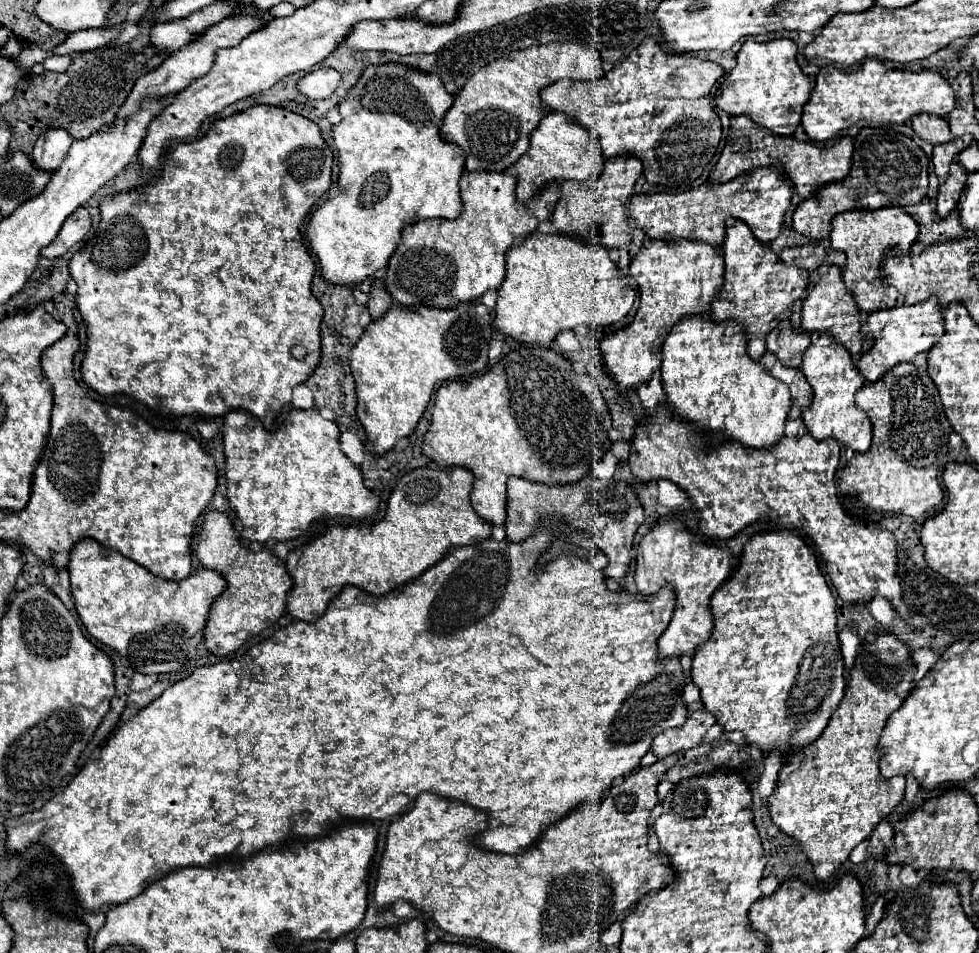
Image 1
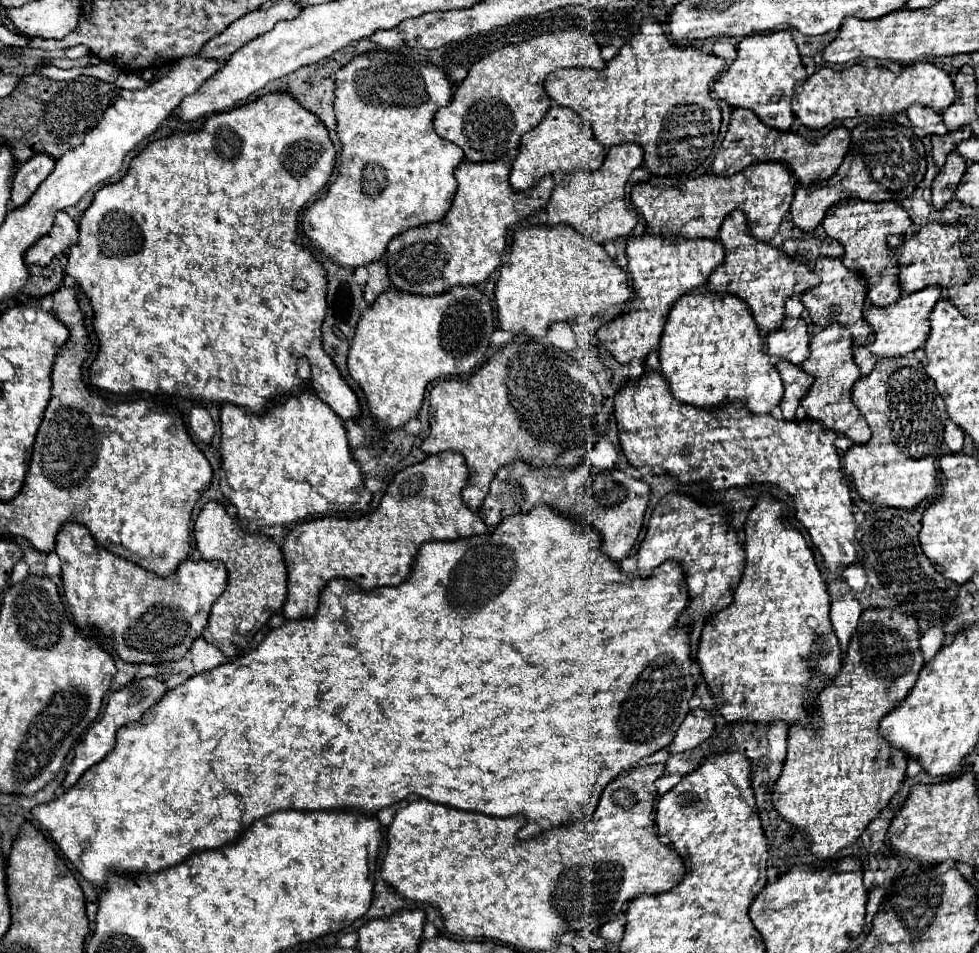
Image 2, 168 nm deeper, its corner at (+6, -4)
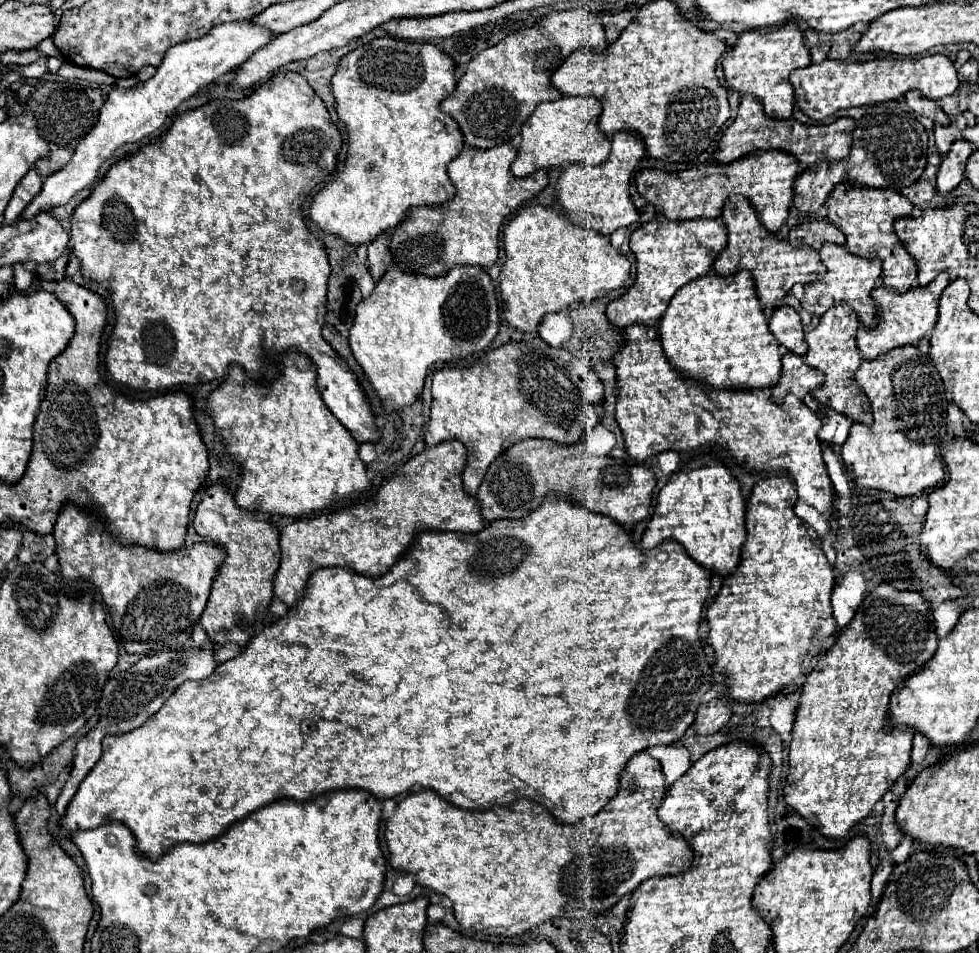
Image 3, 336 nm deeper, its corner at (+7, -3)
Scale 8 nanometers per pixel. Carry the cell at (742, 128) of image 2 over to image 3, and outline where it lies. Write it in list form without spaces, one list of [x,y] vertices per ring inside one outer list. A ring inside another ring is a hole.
[[[744,96],[740,100],[740,108],[738,108],[738,116],[736,120],[726,128],[724,136],[718,142],[718,148],[714,152],[714,158],[718,164],[730,164],[754,150],[784,150],[788,154],[792,154],[798,164],[800,170],[806,170],[818,162],[832,162],[832,160],[842,160],[850,154],[850,144],[852,144],[852,130],[856,128],[856,122],[852,118],[838,118],[834,124],[816,128],[814,132],[808,130],[808,124],[800,124],[794,118],[790,120],[774,120],[774,118],[766,118],[762,102],[754,96]]]

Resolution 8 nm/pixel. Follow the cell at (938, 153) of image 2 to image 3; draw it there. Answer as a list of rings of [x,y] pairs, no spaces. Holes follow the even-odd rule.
[[[934,124],[934,138],[936,138],[936,148],[938,148],[940,156],[944,156],[944,154],[948,154],[952,142],[956,138],[960,138],[960,130],[956,124],[948,124],[948,126]]]

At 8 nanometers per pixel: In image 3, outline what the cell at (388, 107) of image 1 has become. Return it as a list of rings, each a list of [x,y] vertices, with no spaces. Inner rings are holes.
[[[390,36],[376,38],[340,60],[332,76],[336,112],[348,132],[348,160],[336,180],[328,182],[310,204],[310,220],[324,232],[334,234],[350,246],[368,246],[382,232],[398,226],[410,208],[442,206],[456,194],[446,166],[464,150],[458,124],[440,110],[440,102],[456,90],[454,62],[434,44],[406,42]]]

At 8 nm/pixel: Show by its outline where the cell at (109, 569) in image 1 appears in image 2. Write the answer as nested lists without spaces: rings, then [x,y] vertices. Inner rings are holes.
[[[65,523],[57,533],[55,553],[61,559],[61,579],[63,579],[63,591],[69,603],[69,609],[77,621],[77,625],[83,627],[97,627],[103,635],[111,637],[113,647],[117,649],[119,657],[125,657],[129,663],[163,663],[163,661],[177,661],[181,659],[191,643],[201,637],[207,617],[211,611],[211,605],[215,599],[225,591],[227,583],[227,569],[221,561],[183,561],[177,571],[171,577],[159,577],[143,567],[139,567],[133,561],[127,561],[105,547],[101,547],[89,529],[79,523]]]

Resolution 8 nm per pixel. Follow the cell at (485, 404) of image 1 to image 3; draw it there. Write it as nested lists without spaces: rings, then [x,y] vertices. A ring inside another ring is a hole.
[[[540,336],[526,342],[512,342],[486,352],[478,362],[466,368],[440,368],[432,376],[432,414],[428,432],[424,436],[428,446],[440,444],[444,440],[460,440],[468,450],[466,470],[462,474],[464,490],[476,496],[478,486],[490,464],[510,446],[526,438],[548,438],[562,446],[570,446],[582,440],[582,436],[598,426],[598,408],[604,400],[604,384],[598,374],[572,356],[564,348],[554,348],[546,344]]]

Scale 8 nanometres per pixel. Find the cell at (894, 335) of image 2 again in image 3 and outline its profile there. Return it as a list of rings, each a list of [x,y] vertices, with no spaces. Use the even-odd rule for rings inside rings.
[[[938,274],[928,286],[916,286],[908,292],[896,292],[886,286],[878,286],[872,290],[872,300],[878,310],[878,324],[874,328],[860,328],[858,330],[858,350],[864,360],[878,358],[892,348],[898,346],[912,346],[918,344],[922,338],[928,338],[932,328],[936,326],[938,318],[938,300],[946,284],[950,282],[948,274]]]

